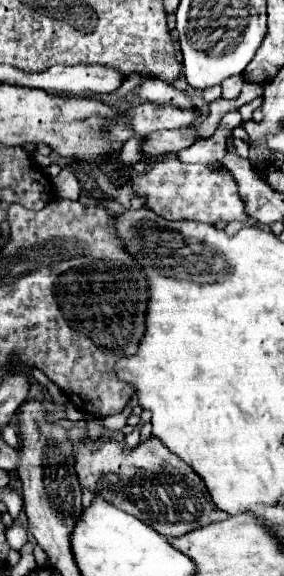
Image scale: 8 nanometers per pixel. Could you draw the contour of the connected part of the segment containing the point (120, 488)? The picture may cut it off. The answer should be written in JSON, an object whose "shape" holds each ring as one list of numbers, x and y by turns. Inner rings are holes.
{"shape":[[156,436,142,440,136,448,128,448,114,438,104,438,94,444,90,440,78,440,74,442,74,450,74,468,82,488,92,490,108,504,136,516,166,538,180,538,196,528,228,518,226,512,216,508,204,480,192,466,182,462,182,458,170,452]]}

